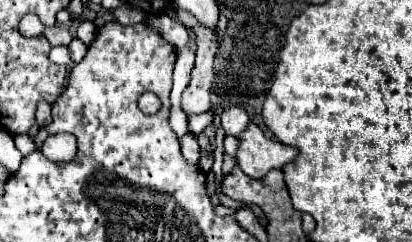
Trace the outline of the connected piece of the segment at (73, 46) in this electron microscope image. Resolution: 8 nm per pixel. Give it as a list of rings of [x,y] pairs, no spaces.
[[[73,38],[71,44],[69,44],[69,50],[71,50],[71,58],[73,58],[73,62],[79,62],[79,60],[85,56],[87,46],[85,46],[79,38]]]

